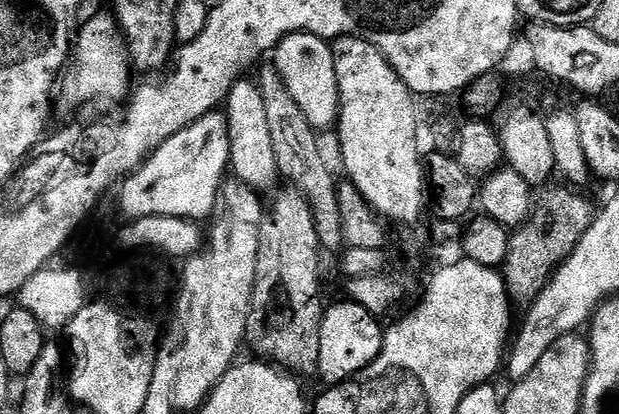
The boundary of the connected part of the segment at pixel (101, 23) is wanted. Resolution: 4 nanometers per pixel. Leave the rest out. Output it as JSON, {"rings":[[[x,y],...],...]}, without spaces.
{"rings":[[[93,17],[80,26],[71,49],[71,64],[63,77],[59,97],[69,105],[85,105],[88,101],[121,101],[130,96],[129,73],[131,62],[116,20],[109,17]]]}

